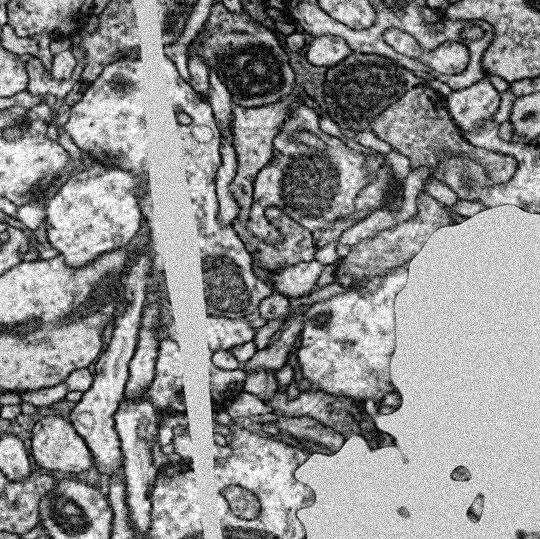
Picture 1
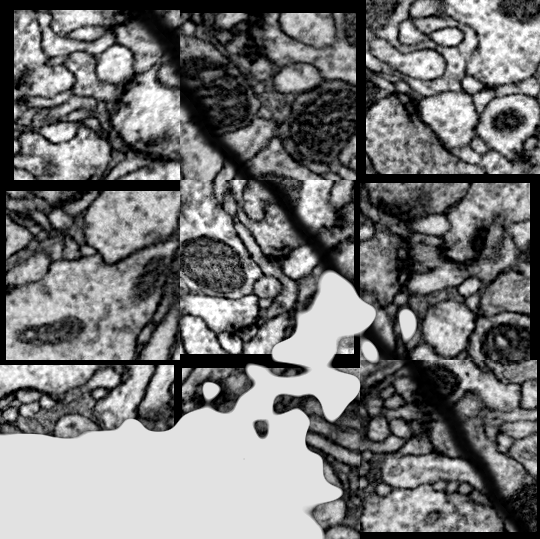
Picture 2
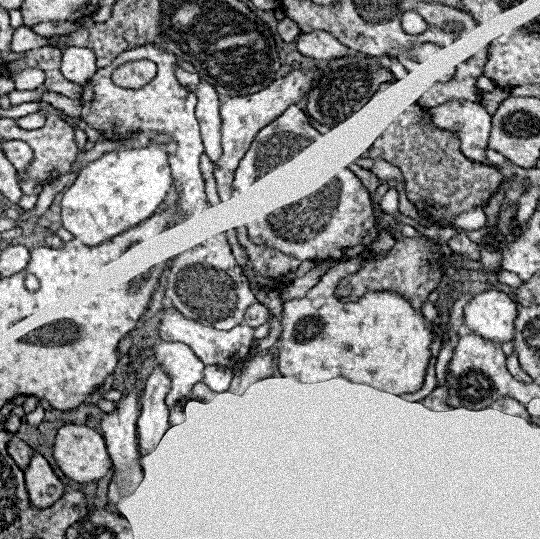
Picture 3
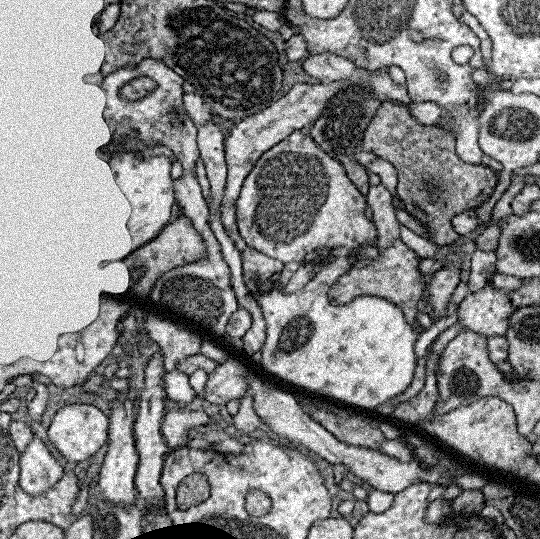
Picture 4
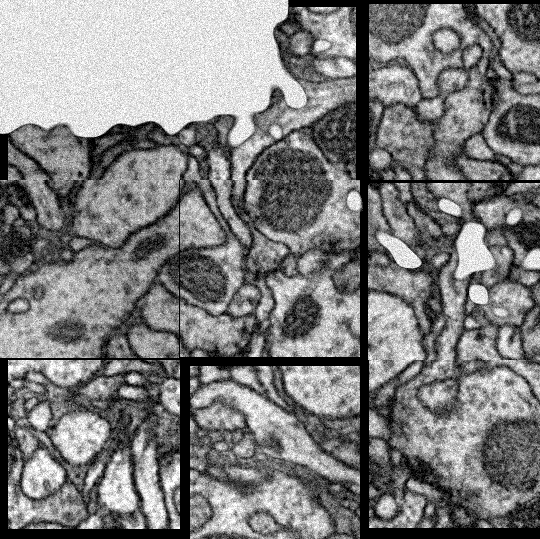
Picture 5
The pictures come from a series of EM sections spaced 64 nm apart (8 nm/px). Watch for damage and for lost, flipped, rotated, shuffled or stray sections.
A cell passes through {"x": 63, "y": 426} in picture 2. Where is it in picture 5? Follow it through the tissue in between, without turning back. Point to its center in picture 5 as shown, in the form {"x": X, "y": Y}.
{"x": 80, "y": 437}

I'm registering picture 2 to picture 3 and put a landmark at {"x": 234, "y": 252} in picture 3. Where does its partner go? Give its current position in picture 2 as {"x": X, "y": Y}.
{"x": 237, "y": 225}

